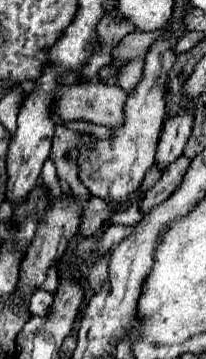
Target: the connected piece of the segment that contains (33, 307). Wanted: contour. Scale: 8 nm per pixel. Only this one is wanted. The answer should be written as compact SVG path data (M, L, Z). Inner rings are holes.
M35 292L31 296L31 304L29 304L29 312L37 314L37 316L45 316L49 312L49 306L53 304L55 294L51 292Z

